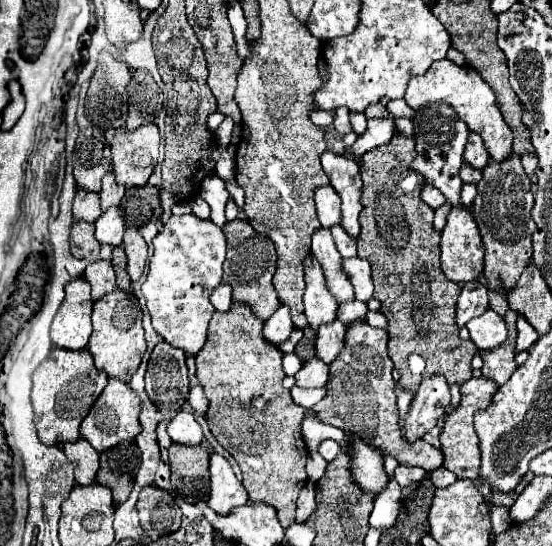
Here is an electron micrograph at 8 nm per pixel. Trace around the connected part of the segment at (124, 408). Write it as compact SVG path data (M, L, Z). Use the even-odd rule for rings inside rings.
M109 379L107 387L103 389L99 399L91 407L89 415L83 419L79 431L81 431L81 437L87 439L97 453L103 453L103 451L107 451L107 449L111 449L119 443L133 441L137 437L137 433L141 431L137 417L139 417L139 397L137 397L137 393L133 393L133 389L129 389L127 383L117 381L117 379Z

